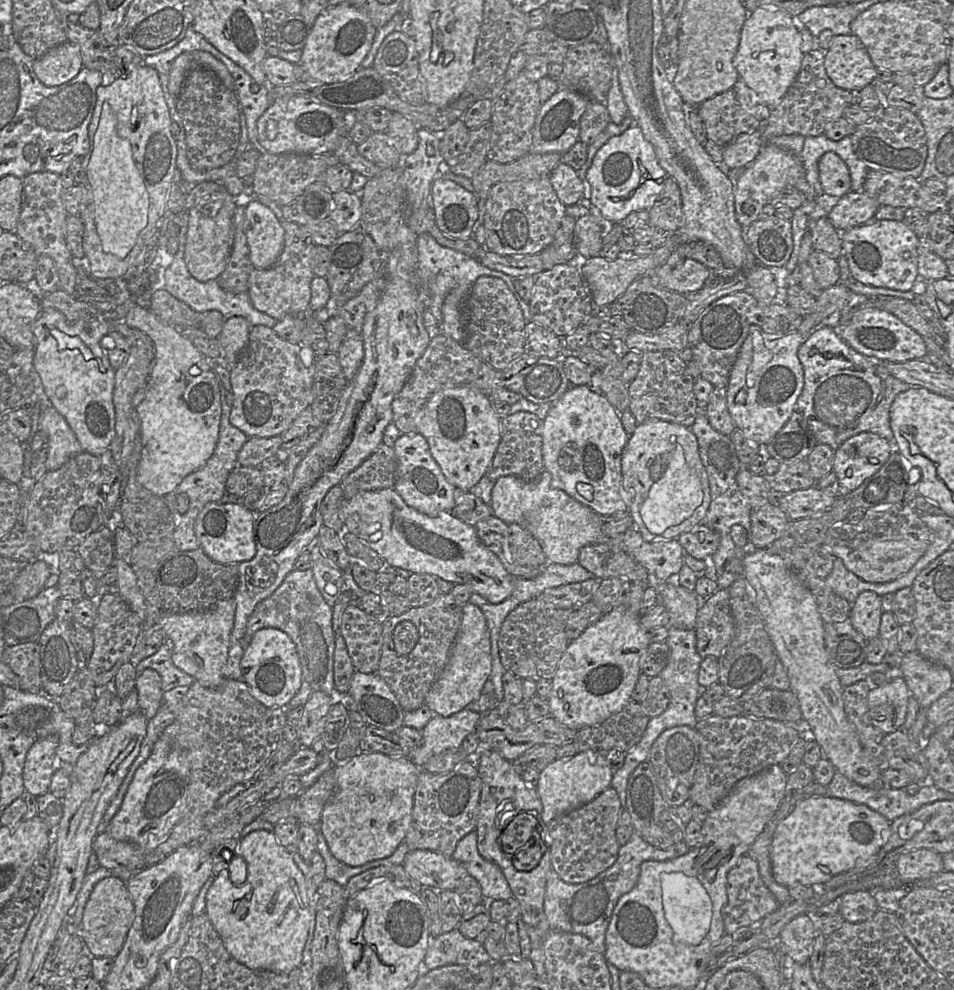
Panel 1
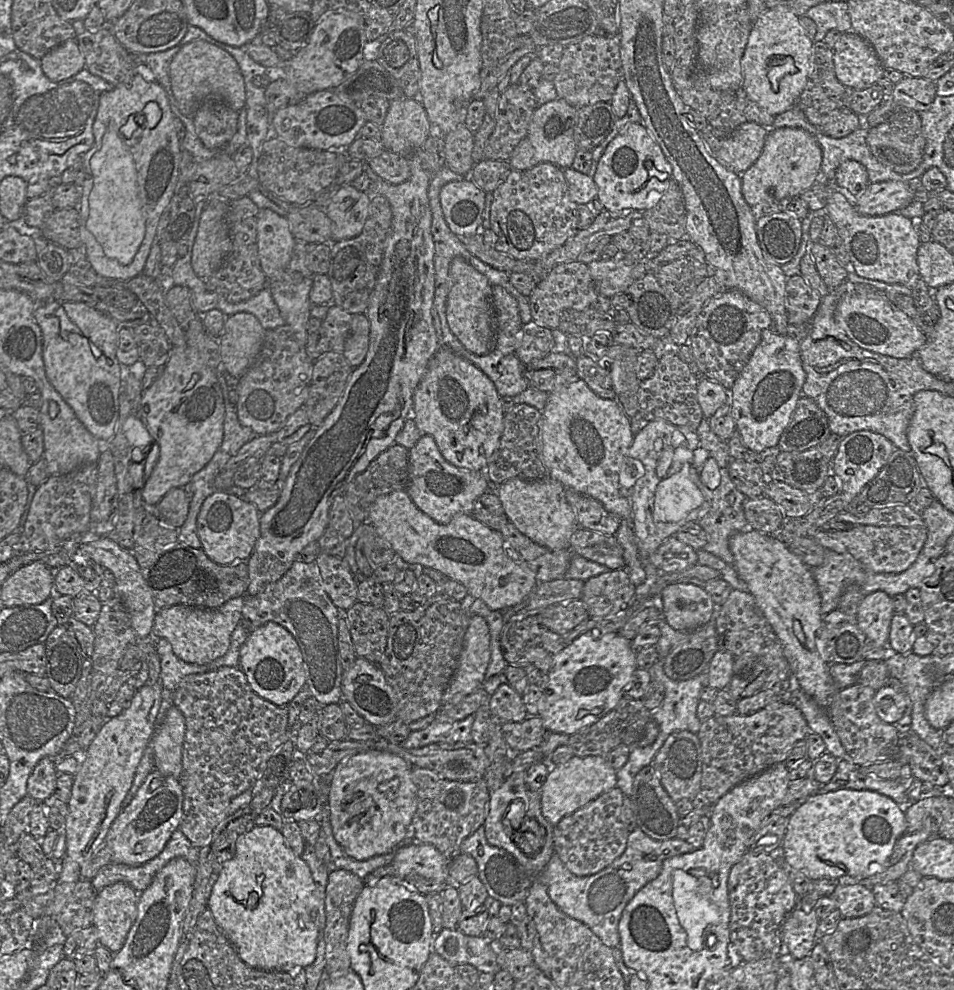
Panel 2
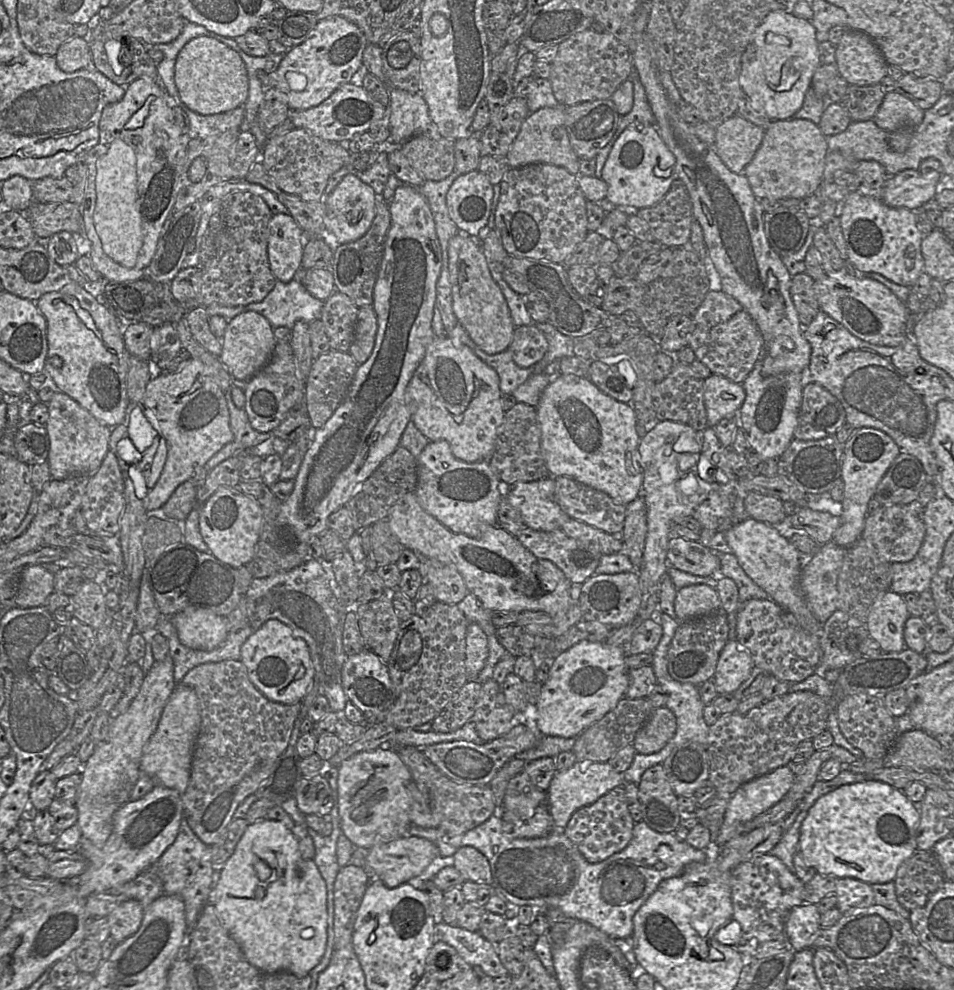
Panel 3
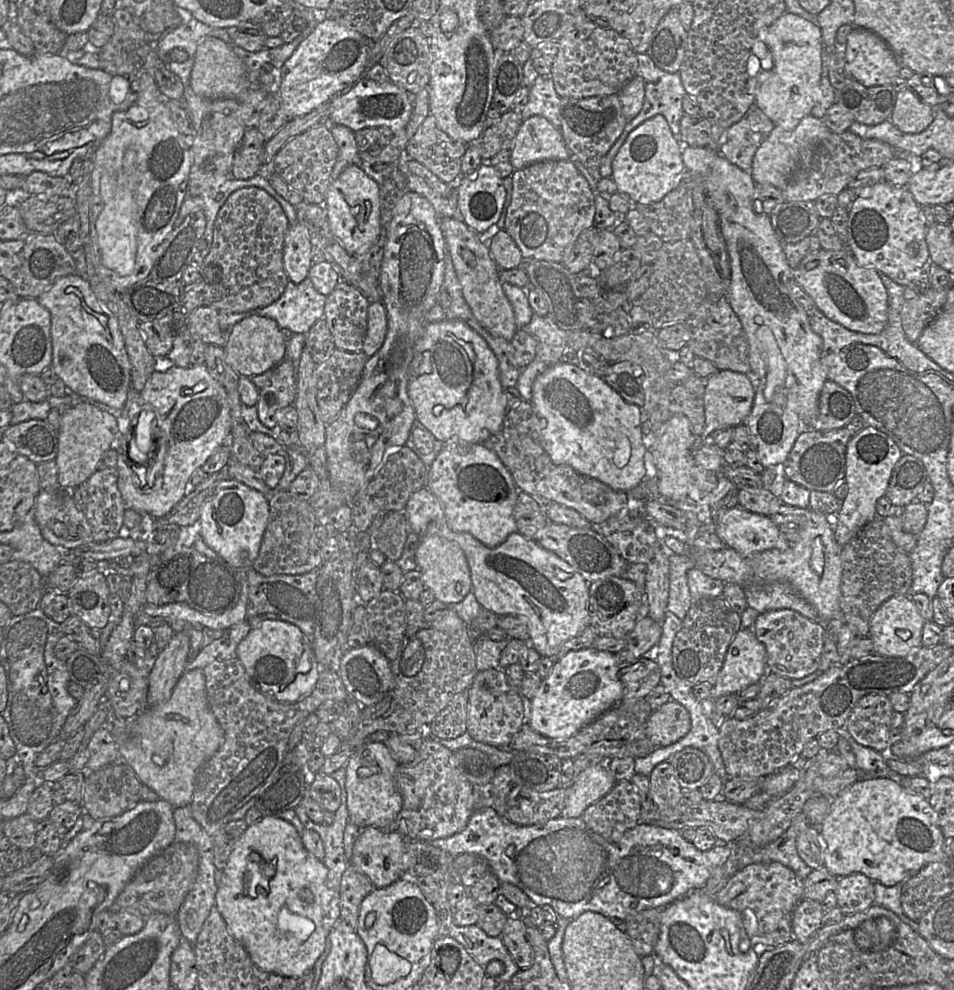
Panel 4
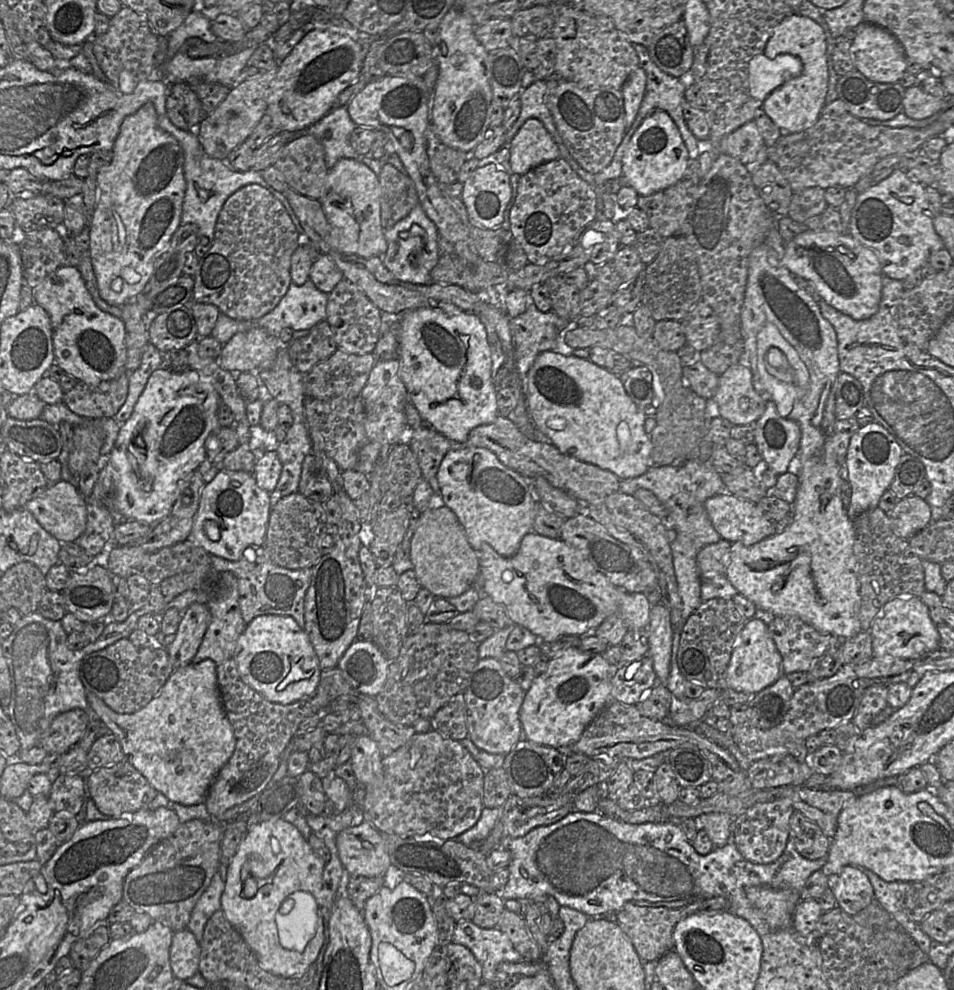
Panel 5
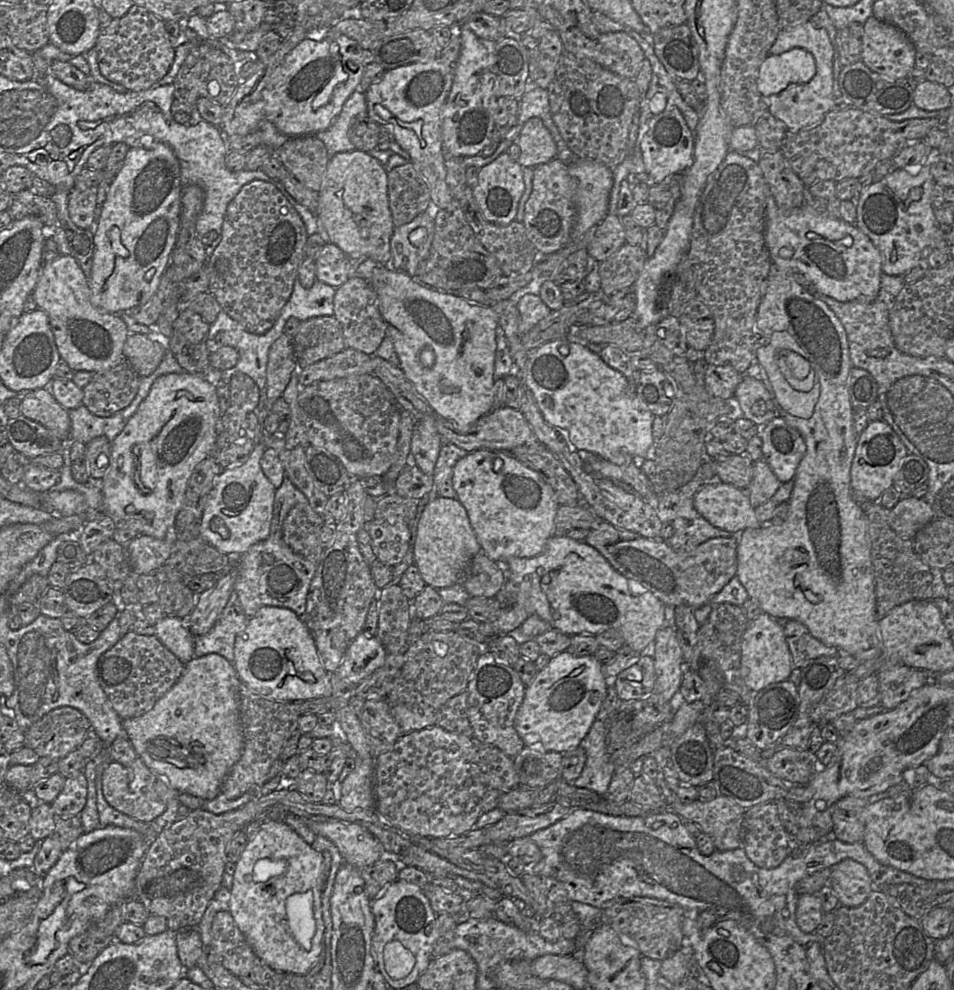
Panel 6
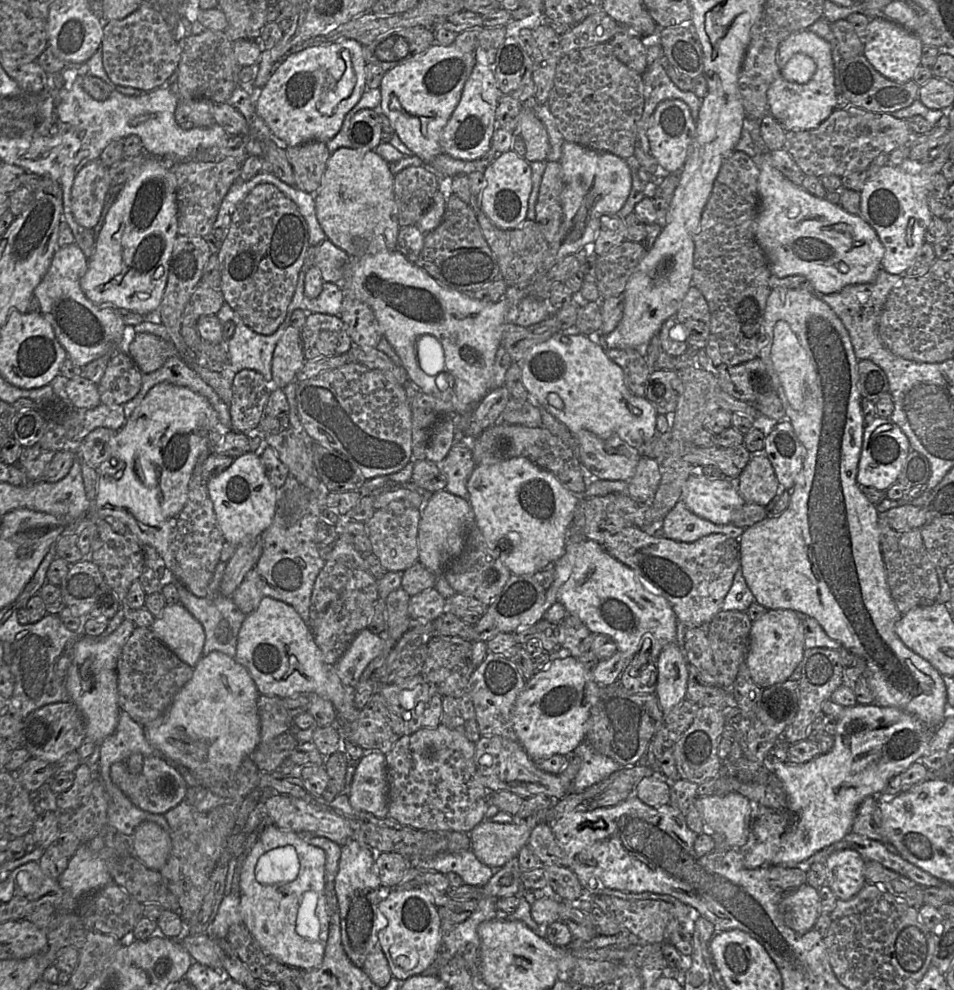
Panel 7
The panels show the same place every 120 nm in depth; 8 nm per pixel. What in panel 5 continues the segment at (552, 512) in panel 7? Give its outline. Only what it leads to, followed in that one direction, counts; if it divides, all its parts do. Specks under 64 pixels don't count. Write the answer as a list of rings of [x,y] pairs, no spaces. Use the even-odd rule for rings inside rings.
[[[482,447],[450,450],[444,456],[436,477],[444,505],[455,513],[476,552],[483,544],[488,544],[503,557],[512,557],[518,552],[522,538],[532,531],[535,517],[536,495],[529,479],[504,465],[493,452]]]

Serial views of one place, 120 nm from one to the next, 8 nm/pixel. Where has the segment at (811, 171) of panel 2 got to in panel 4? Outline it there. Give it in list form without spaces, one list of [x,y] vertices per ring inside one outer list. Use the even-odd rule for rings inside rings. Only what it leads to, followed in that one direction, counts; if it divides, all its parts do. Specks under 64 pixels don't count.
[[[807,115],[792,130],[785,130],[775,125],[772,132],[765,137],[757,149],[753,158],[750,174],[755,183],[770,184],[784,190],[791,176],[801,165],[803,160],[809,156],[832,132],[828,129],[822,119]]]

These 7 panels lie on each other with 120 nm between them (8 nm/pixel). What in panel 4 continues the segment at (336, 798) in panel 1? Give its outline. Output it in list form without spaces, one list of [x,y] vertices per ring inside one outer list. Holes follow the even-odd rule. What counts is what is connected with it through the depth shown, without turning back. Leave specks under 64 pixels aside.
[[[367,741],[346,763],[346,792],[349,822],[360,829],[373,826],[386,830],[402,808],[402,797],[396,787],[399,763],[384,742]]]

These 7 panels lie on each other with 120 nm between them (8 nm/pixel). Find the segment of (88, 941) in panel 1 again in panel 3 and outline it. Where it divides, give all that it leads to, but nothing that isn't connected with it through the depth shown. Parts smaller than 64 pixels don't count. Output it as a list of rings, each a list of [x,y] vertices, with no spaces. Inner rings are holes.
[[[127,900],[117,905],[108,915],[110,936],[120,944],[135,934],[142,922],[144,908],[137,900]]]

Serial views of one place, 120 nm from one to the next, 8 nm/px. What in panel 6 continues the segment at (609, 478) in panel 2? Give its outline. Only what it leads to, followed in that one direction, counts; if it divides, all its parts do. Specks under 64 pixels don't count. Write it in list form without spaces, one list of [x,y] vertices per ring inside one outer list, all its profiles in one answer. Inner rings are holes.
[[[566,337],[549,341],[528,353],[524,380],[543,418],[549,425],[563,429],[578,451],[593,453],[617,465],[634,459],[640,468],[642,460],[650,456],[656,442],[652,433],[655,415],[637,396],[634,385],[623,374],[609,367],[600,355],[585,346],[570,342],[569,353],[563,356],[559,351],[563,344],[568,345]]]

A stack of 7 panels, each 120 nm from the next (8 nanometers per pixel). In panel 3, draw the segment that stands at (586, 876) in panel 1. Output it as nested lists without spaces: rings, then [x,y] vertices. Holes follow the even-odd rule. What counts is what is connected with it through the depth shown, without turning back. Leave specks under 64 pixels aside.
[[[615,787],[594,803],[576,810],[563,829],[564,834],[590,863],[602,862],[622,851],[632,839],[635,822],[629,812],[624,787]]]

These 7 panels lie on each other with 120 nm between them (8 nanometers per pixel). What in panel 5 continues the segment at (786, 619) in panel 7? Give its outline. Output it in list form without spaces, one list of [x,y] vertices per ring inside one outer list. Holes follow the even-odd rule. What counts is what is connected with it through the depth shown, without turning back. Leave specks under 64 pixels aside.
[[[752,618],[746,621],[733,648],[726,670],[725,687],[754,695],[776,682],[783,673],[782,656],[769,632],[768,624]]]

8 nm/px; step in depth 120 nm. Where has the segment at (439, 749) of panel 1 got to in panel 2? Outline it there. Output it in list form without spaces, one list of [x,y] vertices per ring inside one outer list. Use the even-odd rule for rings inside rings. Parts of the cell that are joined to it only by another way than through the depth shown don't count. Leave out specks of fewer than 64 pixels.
[[[475,713],[463,720],[453,722],[441,722],[435,719],[427,727],[411,731],[404,742],[399,745],[405,749],[415,749],[434,743],[455,744],[457,742],[472,742],[472,725]]]

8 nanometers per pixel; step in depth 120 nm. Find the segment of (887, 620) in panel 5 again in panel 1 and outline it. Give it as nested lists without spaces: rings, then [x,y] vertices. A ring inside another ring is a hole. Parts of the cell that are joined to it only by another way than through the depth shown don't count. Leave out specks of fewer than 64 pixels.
[[[863,591],[852,605],[850,619],[859,633],[871,640],[879,636],[882,613],[882,596]]]

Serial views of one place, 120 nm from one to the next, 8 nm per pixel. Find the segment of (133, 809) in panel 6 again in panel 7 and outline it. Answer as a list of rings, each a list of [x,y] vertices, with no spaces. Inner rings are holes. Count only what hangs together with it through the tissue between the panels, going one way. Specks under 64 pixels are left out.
[[[163,756],[144,757],[143,769],[139,774],[131,774],[122,762],[112,764],[110,769],[112,782],[139,809],[164,815],[180,804],[186,797],[188,784],[179,768]]]

